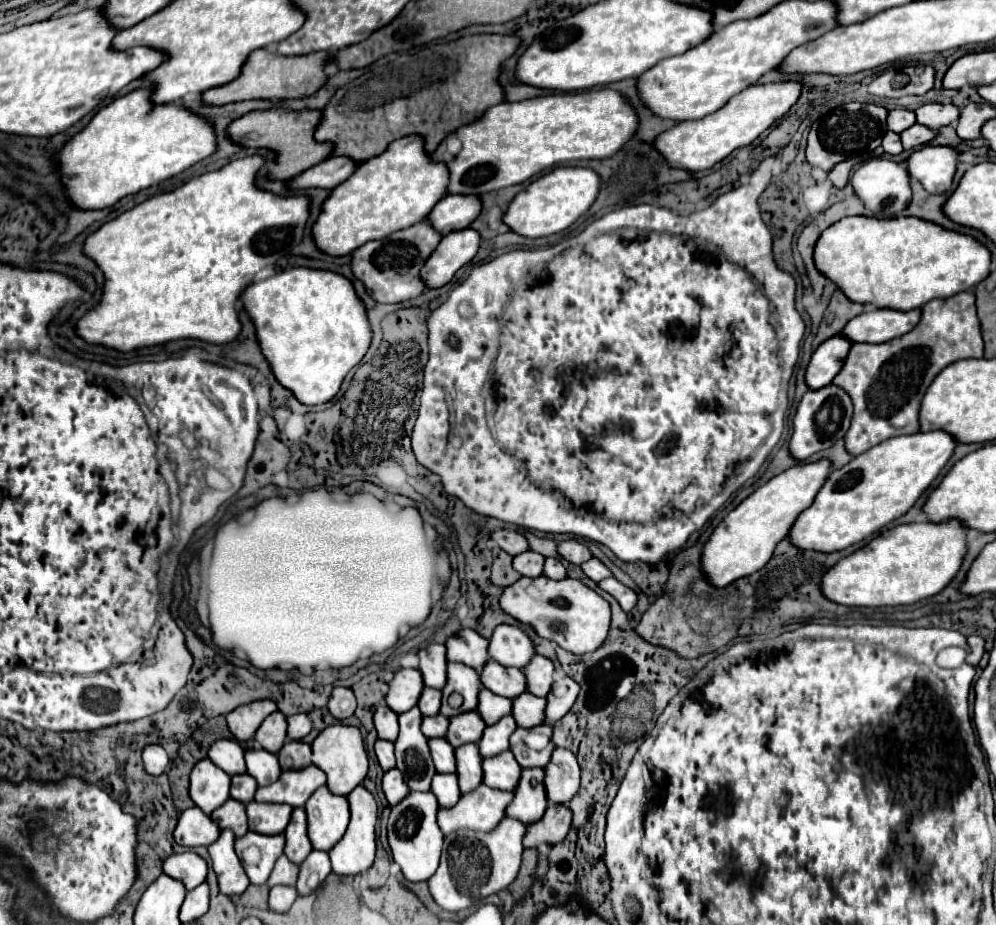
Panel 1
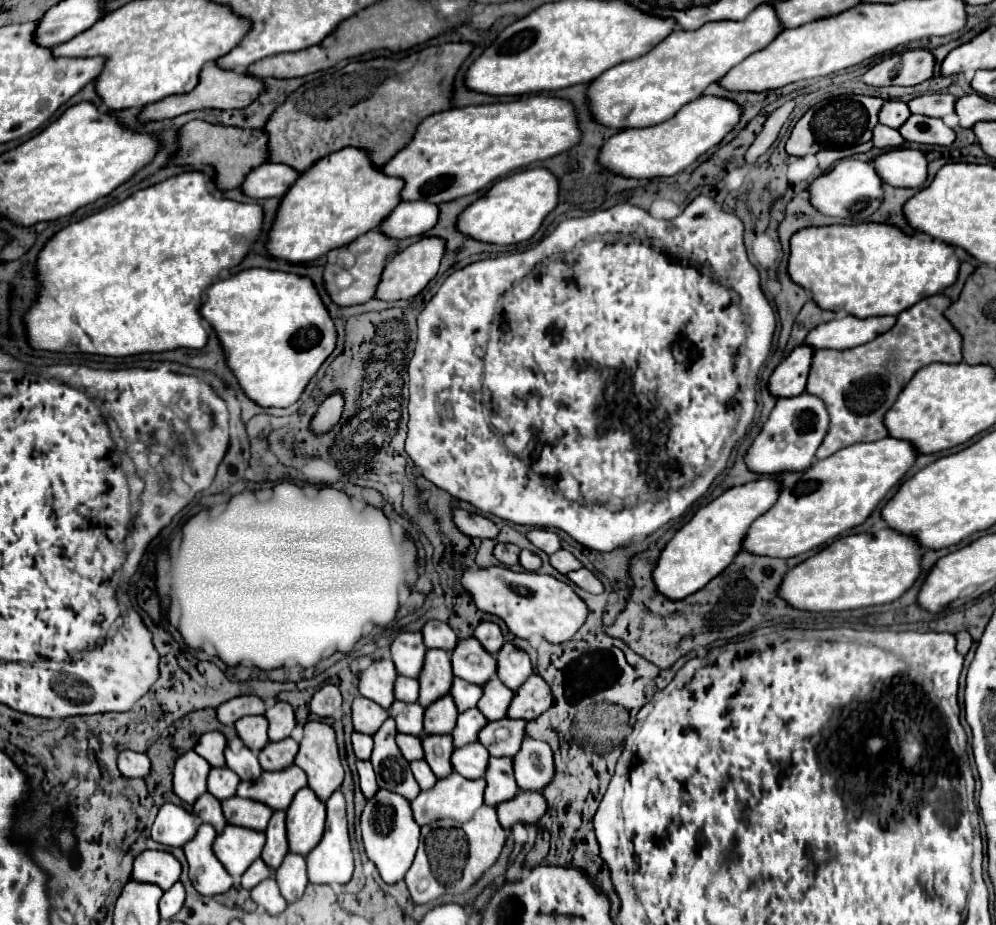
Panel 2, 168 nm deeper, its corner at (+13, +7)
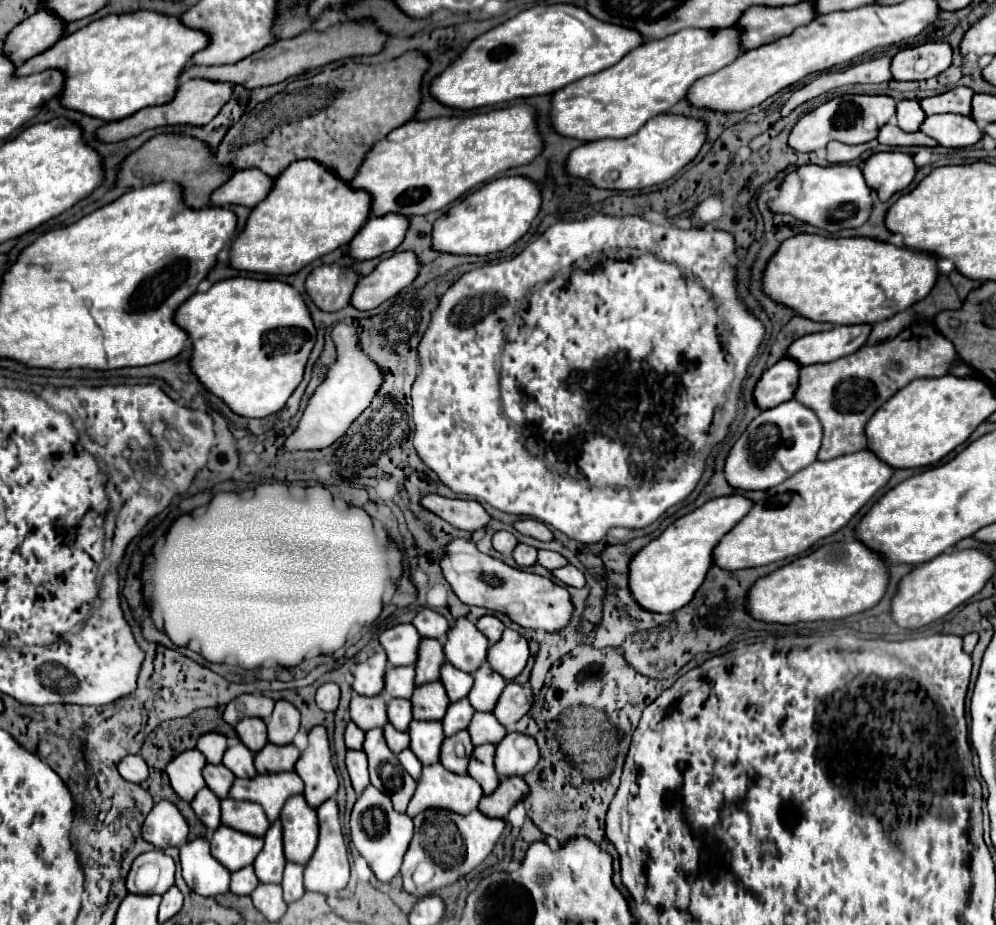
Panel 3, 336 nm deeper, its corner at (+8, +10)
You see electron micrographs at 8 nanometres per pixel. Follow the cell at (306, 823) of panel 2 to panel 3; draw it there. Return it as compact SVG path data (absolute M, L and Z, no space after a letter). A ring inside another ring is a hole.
M293 795L281 813L283 847L287 861L305 865L319 841L317 809L309 807L303 795Z

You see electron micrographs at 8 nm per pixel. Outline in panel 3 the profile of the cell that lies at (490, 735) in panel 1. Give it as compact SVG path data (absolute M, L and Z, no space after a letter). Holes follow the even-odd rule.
M461 699L457 703L451 703L445 719L441 721L445 737L451 737L451 735L467 729L469 723L471 723L471 719L473 719L473 715L475 715L475 709L471 707L469 699Z

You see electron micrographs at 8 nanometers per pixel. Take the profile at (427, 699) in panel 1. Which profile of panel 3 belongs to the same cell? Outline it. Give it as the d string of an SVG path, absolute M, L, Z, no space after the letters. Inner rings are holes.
M389 667L385 673L385 691L391 697L411 699L415 691L415 667Z

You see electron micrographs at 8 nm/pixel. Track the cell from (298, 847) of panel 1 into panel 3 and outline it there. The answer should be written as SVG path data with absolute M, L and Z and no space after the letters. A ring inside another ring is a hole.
M275 821L265 833L265 847L257 855L253 867L259 875L261 883L281 883L281 875L285 869L285 853L283 853L283 829L281 821Z

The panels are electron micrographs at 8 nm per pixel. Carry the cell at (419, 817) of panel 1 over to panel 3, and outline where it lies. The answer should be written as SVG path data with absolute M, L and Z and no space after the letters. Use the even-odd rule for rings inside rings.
M369 785L363 795L359 795L353 813L351 813L351 841L357 847L357 851L363 855L363 859L369 863L375 877L383 883L391 881L403 865L403 857L409 849L409 843L413 839L413 819L407 813L399 813L393 809L393 803L389 795L379 791L377 787Z

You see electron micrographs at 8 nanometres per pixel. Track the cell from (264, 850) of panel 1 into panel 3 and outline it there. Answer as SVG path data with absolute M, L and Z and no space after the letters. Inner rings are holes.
M225 825L211 833L209 843L211 855L215 855L217 861L225 865L229 871L239 871L241 867L253 865L255 857L263 849L261 837L253 837Z

